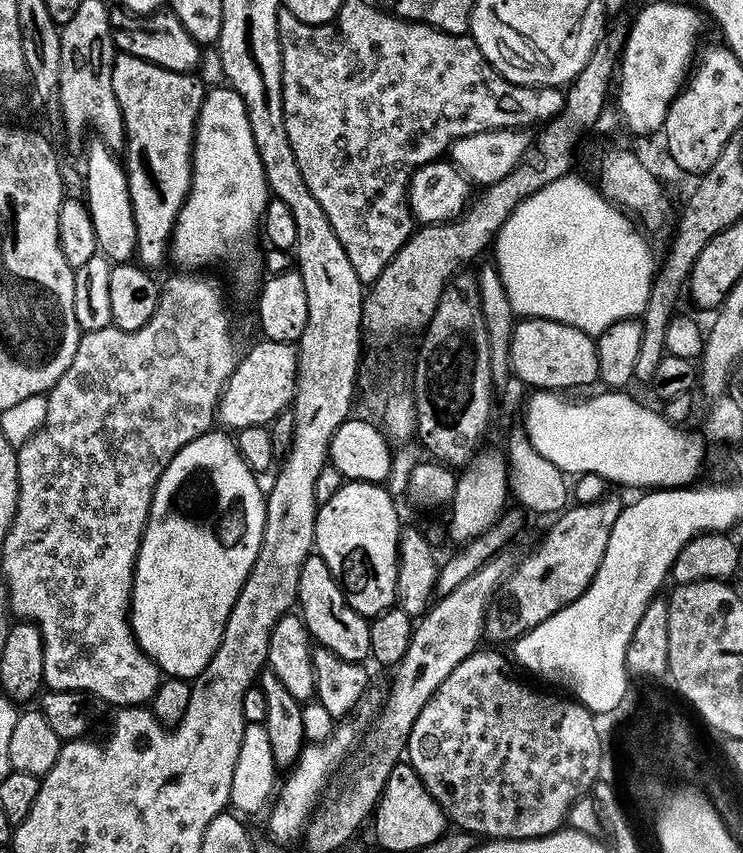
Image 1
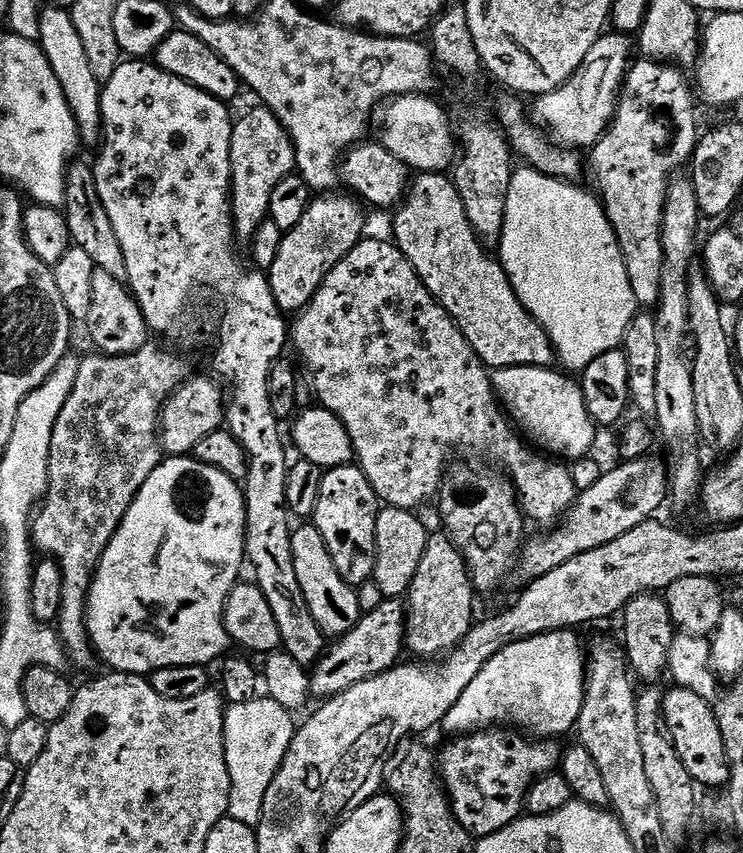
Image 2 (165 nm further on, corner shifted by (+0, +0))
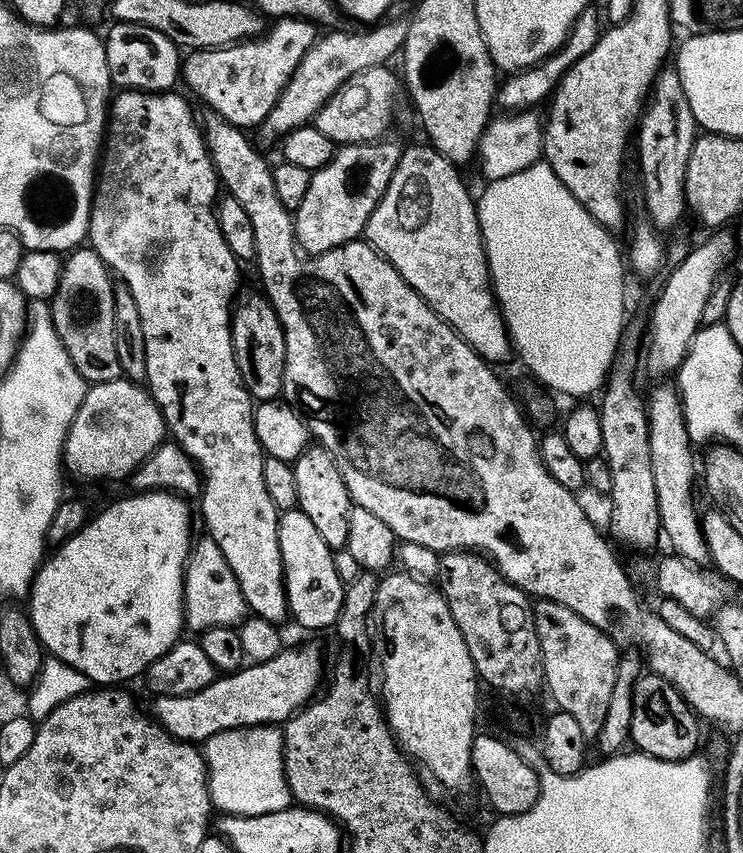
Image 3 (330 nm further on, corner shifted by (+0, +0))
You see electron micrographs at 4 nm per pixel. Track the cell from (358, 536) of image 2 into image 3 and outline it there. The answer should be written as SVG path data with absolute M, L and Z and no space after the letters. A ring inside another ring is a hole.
M309 446L292 464L294 479L298 485L298 507L314 522L318 534L322 534L326 546L340 550L348 543L350 534L350 510L354 507L352 495L346 490L346 482L342 482L342 474L338 470L336 460L324 448Z

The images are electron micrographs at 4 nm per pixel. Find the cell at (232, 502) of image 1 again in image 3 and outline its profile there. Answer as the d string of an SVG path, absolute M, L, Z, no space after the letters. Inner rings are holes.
M137 492L128 494L125 500L116 500L109 508L104 508L100 513L93 515L83 528L71 536L62 545L55 549L56 552L47 557L36 571L32 580L32 591L26 597L26 611L28 620L32 623L32 629L40 639L40 645L44 647L49 657L56 657L64 663L68 663L76 671L83 672L89 677L91 683L96 686L120 686L123 680L132 680L148 671L162 654L166 654L181 639L180 628L184 623L184 568L188 565L188 553L191 552L194 543L192 536L192 524L188 521L187 499L181 498L171 492Z

